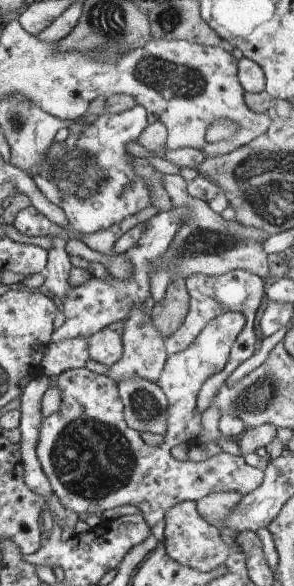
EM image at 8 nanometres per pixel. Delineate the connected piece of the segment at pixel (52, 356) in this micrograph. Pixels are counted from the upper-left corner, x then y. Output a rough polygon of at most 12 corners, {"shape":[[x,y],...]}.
{"shape":[[88,338],[51,342],[42,359],[48,378],[85,367]]}

